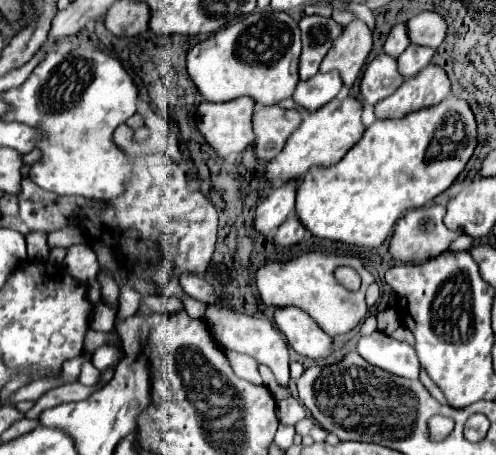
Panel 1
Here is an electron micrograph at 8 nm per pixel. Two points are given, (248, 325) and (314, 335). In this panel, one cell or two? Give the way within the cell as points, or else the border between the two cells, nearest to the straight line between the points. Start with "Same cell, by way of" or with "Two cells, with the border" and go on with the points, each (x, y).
Two cells, with the border (271, 318), (275, 327), (277, 327), (277, 329), (285, 336), (285, 339), (287, 340), (287, 345), (289, 345), (291, 350)

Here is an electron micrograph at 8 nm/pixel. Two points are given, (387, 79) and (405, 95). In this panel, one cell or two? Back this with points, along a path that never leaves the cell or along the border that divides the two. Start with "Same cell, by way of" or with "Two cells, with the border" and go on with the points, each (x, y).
Two cells, with the border (374, 106), (380, 100), (384, 100), (384, 98), (396, 92), (405, 79)

